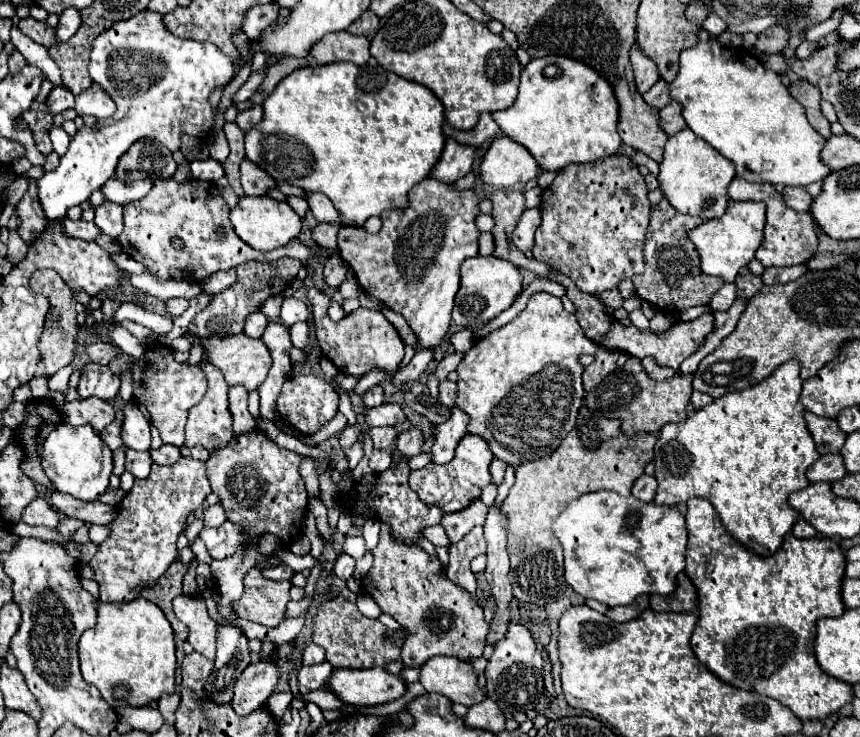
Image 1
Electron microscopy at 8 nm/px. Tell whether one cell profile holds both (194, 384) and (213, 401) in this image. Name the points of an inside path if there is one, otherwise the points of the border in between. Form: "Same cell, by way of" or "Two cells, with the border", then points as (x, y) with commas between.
Two cells, with the border (184, 445), (185, 427), (186, 422), (188, 422), (189, 411), (192, 409), (192, 406), (195, 406), (204, 398), (207, 392), (207, 378), (199, 365)

